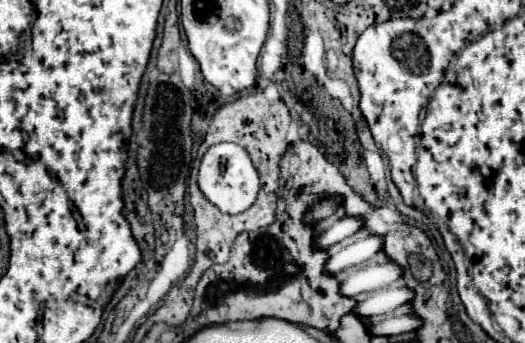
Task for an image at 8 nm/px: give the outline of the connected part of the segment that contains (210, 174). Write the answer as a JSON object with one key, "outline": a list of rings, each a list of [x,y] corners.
{"outline":[[[217,143],[217,145],[211,145],[201,159],[197,185],[199,185],[201,193],[207,197],[207,201],[217,205],[219,211],[237,215],[253,205],[257,191],[259,191],[259,175],[251,163],[247,151],[241,145]]]}

